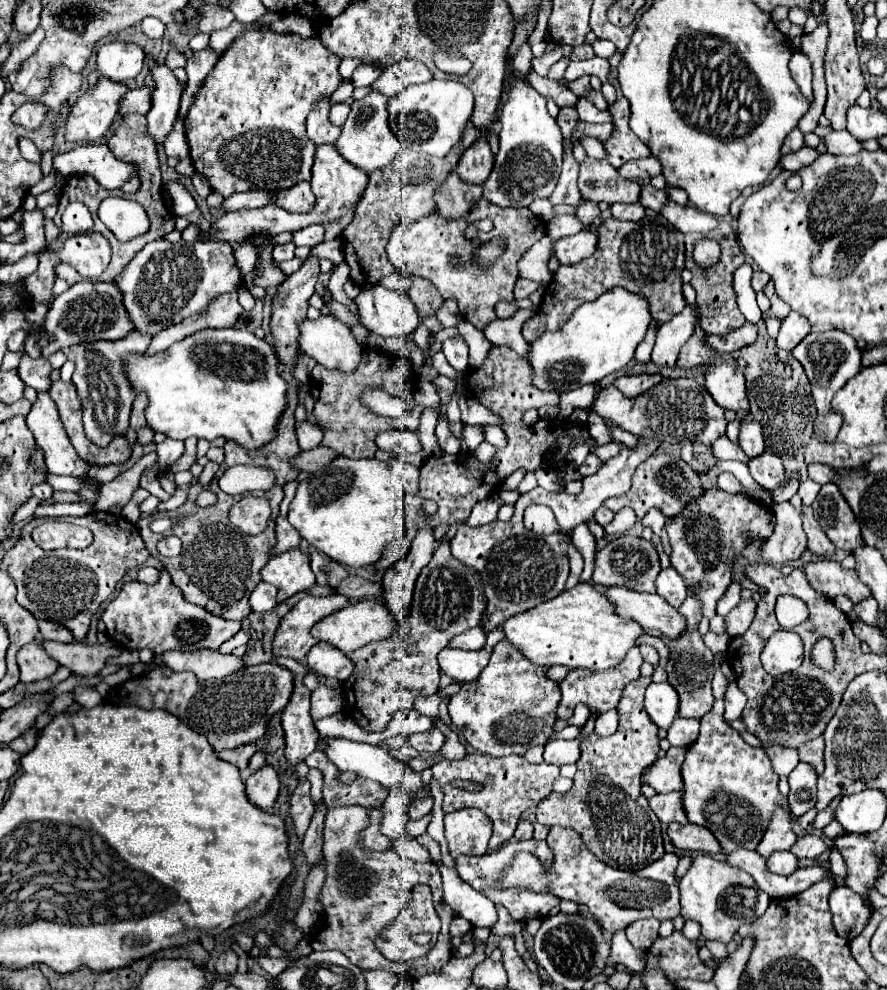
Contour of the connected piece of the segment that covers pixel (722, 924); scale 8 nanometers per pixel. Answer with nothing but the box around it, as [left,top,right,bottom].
[680,854,770,944]

